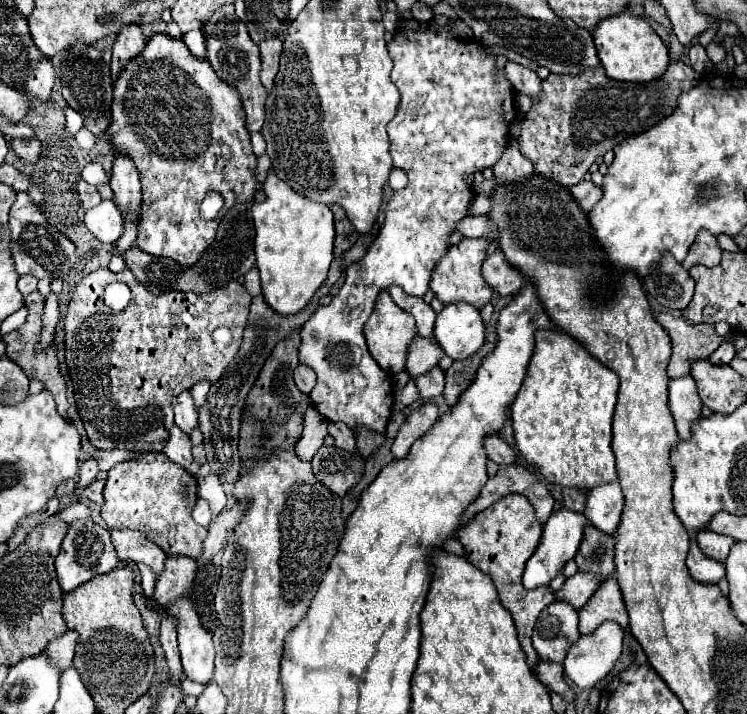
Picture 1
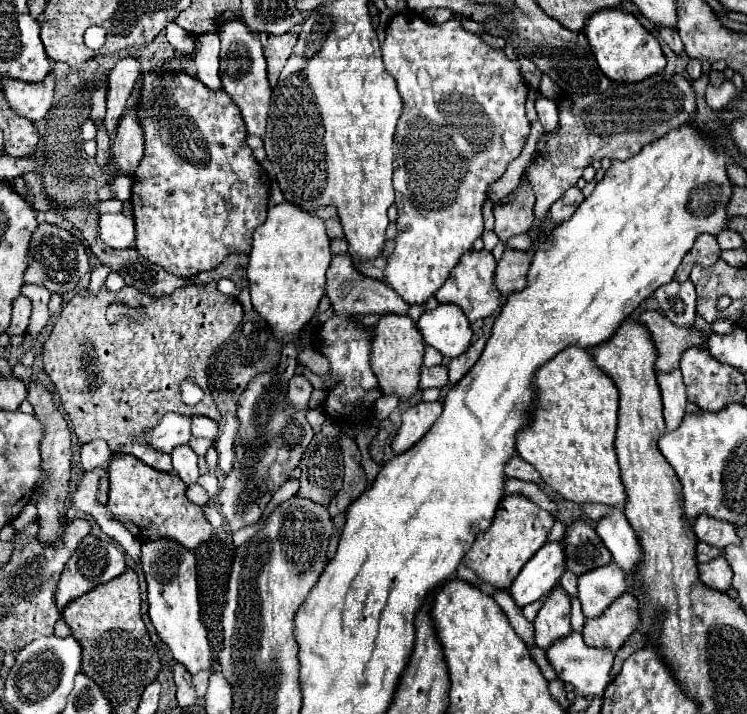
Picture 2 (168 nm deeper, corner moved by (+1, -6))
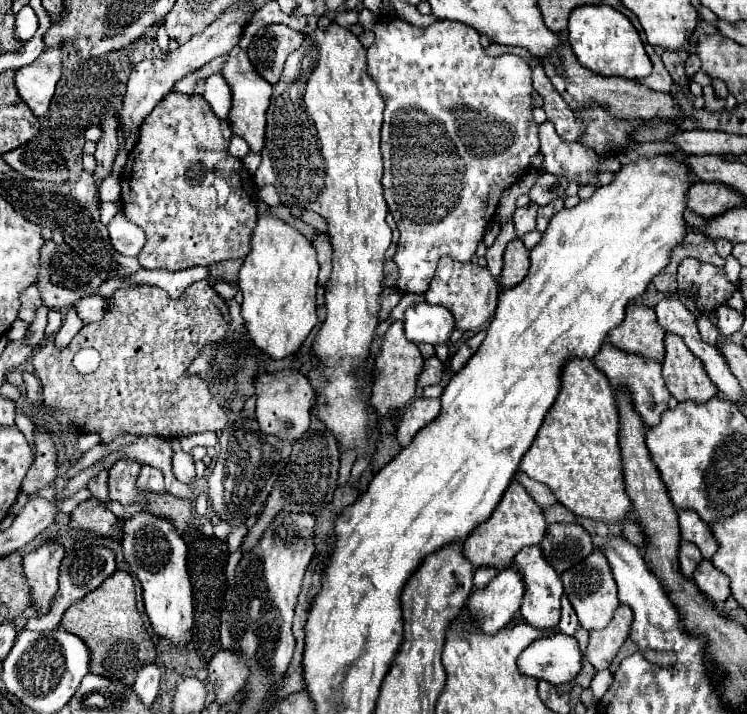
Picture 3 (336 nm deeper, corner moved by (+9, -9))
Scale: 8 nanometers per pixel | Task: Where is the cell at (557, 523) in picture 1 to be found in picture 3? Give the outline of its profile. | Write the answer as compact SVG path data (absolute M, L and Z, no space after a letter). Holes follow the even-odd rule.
M517 568L501 570L483 590L475 590L467 600L467 614L481 620L481 630L495 634L505 628L525 596L525 582Z

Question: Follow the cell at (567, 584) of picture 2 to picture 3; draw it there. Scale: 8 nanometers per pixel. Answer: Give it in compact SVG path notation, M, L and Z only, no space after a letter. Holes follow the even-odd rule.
M563 594L561 596L561 622L559 622L559 630L565 632L565 634L569 634L569 636L573 636L575 630L577 630L577 626L579 626L579 622L577 622L575 610L573 610L569 598Z

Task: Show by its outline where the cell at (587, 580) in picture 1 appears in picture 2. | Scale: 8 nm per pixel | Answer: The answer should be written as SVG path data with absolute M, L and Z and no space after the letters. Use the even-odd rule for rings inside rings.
M615 563L579 575L579 599L585 617L593 619L601 615L627 589L625 573Z

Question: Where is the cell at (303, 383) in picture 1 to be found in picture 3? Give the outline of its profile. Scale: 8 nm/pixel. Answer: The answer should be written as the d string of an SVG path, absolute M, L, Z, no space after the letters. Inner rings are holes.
M279 370L271 374L261 374L255 378L257 392L257 422L265 434L275 434L279 438L297 440L309 428L309 410L313 402L313 388L309 380L299 370Z

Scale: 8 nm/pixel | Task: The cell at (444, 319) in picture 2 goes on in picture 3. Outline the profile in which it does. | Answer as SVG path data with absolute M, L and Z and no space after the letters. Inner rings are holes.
M427 302L409 306L405 312L405 336L415 344L447 344L455 318L445 306L431 306Z

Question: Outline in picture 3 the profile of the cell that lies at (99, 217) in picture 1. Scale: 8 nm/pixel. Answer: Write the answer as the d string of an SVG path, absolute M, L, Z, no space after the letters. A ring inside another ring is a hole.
M119 212L107 226L109 230L109 238L111 244L117 252L125 254L125 256L137 256L141 246L145 244L145 234L139 226L135 226L133 222L129 222L123 212Z

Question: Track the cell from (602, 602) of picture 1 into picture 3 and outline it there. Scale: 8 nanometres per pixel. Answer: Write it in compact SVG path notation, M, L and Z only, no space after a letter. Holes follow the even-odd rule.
M621 604L615 610L615 616L603 630L591 630L589 632L589 646L585 650L585 658L595 666L595 670L609 668L611 660L615 658L617 650L625 642L629 628L631 628L631 608Z

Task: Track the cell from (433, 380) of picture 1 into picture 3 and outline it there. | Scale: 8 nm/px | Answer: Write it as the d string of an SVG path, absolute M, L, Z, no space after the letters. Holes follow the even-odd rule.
M433 356L433 358L427 358L427 360L425 360L423 370L421 370L417 382L419 382L421 388L425 388L425 386L439 384L439 382L441 382L441 376L443 376L443 364Z

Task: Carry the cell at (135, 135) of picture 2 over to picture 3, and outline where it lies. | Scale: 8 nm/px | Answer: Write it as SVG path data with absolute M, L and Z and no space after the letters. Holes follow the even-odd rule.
M229 10L229 14L223 14L221 18L217 18L217 22L213 22L209 28L205 28L205 32L195 34L187 44L179 46L175 52L169 52L165 58L139 62L131 72L131 78L127 82L127 94L123 98L123 108L119 110L119 122L121 122L123 136L125 138L139 136L139 126L145 120L145 116L163 100L165 94L169 94L173 90L177 80L185 78L187 74L191 74L197 68L205 66L213 58L229 52L239 42L243 28L251 20L251 16L253 16L253 10Z

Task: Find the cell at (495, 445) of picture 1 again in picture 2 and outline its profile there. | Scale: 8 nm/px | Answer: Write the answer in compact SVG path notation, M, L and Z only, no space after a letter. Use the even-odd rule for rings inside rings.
M515 455L515 457L507 463L505 475L507 475L507 477L513 477L513 479L521 479L521 481L531 481L531 483L535 483L535 485L541 485L541 483L543 483L541 475L539 475L529 463L525 463L519 455Z

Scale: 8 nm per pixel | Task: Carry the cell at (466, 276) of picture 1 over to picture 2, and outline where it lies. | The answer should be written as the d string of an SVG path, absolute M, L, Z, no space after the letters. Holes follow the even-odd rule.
M469 251L459 259L455 269L451 271L449 279L443 283L443 287L435 293L435 299L439 303L453 303L463 309L467 319L473 323L477 319L487 319L497 311L501 305L501 293L493 285L493 275L495 275L497 261L489 251Z

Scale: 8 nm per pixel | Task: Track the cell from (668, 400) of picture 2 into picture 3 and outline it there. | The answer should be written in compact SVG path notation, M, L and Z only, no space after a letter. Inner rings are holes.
M603 344L599 354L593 360L595 360L597 368L607 374L613 388L625 388L627 386L631 390L635 410L641 414L645 426L657 426L659 416L669 408L667 402L671 398L667 384L663 380L663 374L661 374L661 364L647 360L647 358L641 358L641 356L635 356L635 354L625 354L611 344Z

